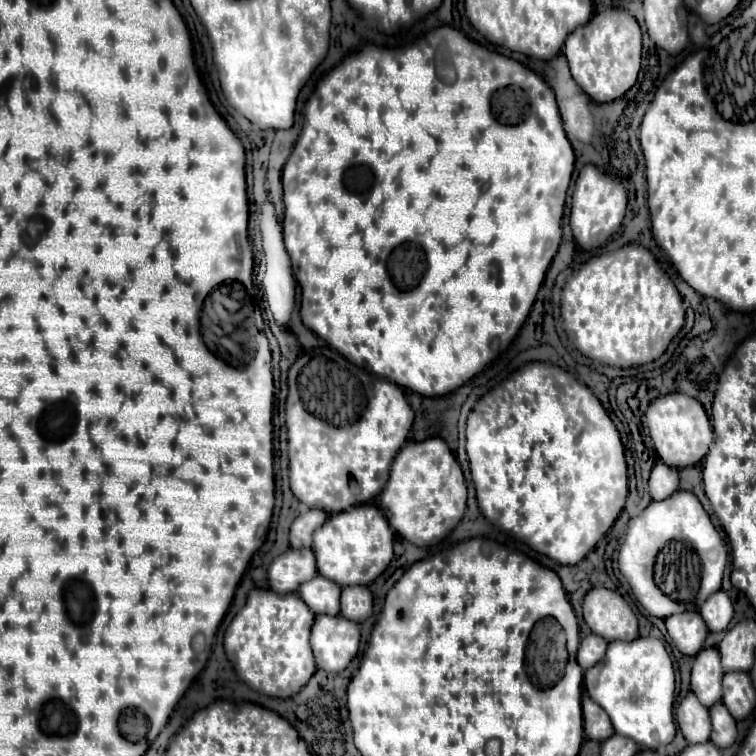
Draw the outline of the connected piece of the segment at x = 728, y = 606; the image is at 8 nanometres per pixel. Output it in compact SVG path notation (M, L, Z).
M718 590L704 602L704 606L700 606L700 614L702 614L704 622L708 622L710 632L722 632L728 628L732 616L734 616L734 606L732 606L730 598L726 596L726 592Z

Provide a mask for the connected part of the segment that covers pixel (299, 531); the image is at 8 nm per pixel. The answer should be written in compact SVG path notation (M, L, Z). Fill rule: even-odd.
M308 510L306 514L300 514L292 526L290 526L290 546L292 548L304 548L312 546L312 534L316 528L320 528L326 522L328 514L324 510Z

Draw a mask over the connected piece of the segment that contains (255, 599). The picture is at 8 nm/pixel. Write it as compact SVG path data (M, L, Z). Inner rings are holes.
M254 588L248 594L246 606L234 616L224 634L224 648L236 674L252 690L272 698L290 698L316 672L310 650L310 628L314 614L304 606L304 600L294 594L276 594L272 590Z

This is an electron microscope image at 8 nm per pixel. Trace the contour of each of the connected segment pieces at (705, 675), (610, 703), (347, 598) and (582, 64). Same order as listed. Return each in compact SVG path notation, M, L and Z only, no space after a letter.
M704 648L694 658L692 666L692 692L700 702L710 708L722 698L722 664L716 648Z
M636 638L632 642L610 642L606 656L586 670L584 686L588 696L606 710L616 734L632 738L636 744L650 750L674 740L674 666L660 640Z
M344 586L340 604L344 618L364 622L372 614L372 592L366 586Z
M604 8L592 20L576 28L564 44L570 72L580 88L596 102L610 102L624 96L636 82L640 72L642 32L632 14L624 8Z

